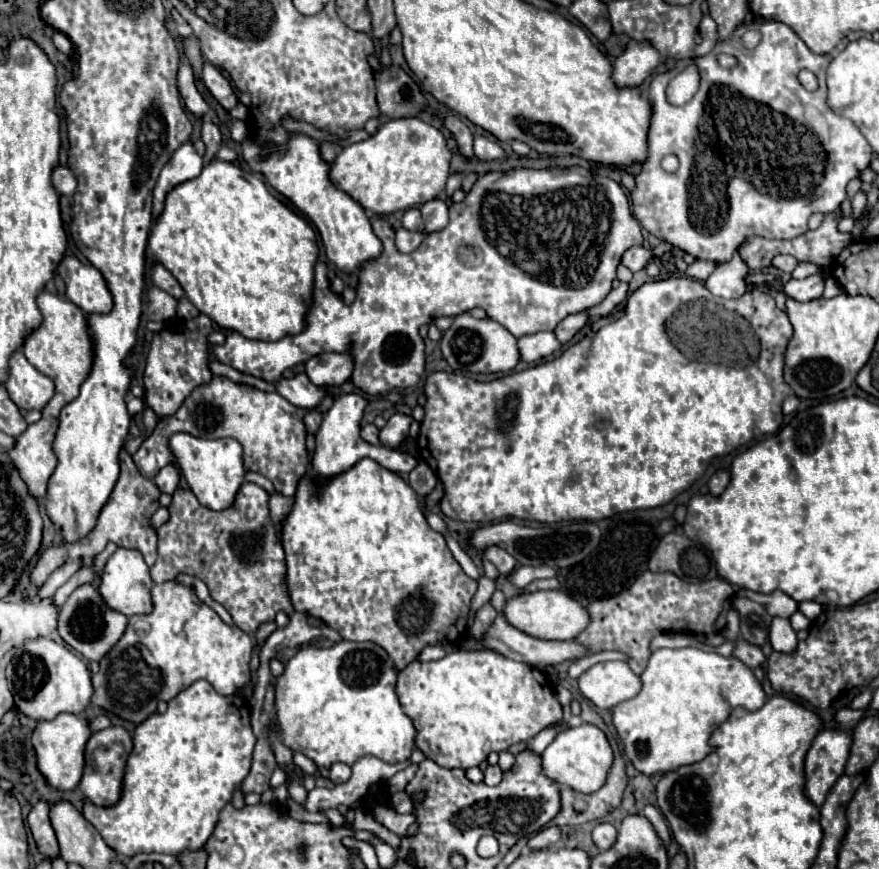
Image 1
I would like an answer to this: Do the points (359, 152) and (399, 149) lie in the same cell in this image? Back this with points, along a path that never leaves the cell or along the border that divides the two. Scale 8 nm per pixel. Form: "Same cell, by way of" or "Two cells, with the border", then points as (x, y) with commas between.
Same cell, by way of (379, 153)

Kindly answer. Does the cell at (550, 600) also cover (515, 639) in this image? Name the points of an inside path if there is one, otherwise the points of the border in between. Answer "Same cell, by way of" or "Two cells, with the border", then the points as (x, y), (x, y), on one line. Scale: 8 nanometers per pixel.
Two cells, with the border (507, 600), (504, 613), (507, 620), (516, 629), (520, 629), (520, 631), (524, 631), (524, 633), (538, 639), (556, 641), (577, 640)

